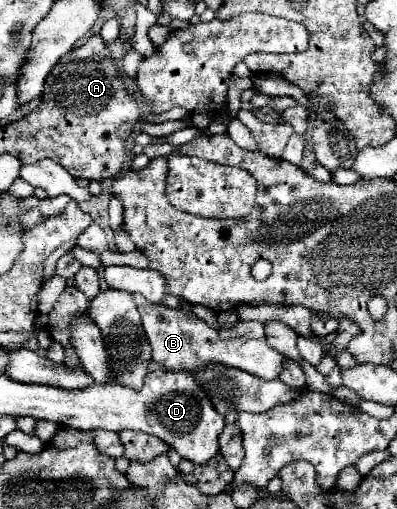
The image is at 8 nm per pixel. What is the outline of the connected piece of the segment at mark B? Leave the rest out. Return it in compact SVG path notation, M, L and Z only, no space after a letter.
M132 294L136 308L142 314L142 326L146 338L152 346L152 360L162 362L168 370L192 370L208 362L218 362L224 366L242 368L262 380L276 380L282 372L286 356L276 352L266 344L264 324L260 322L238 322L230 330L216 330L208 326L194 314L178 312L178 308L168 308L164 304L152 304L142 294Z

